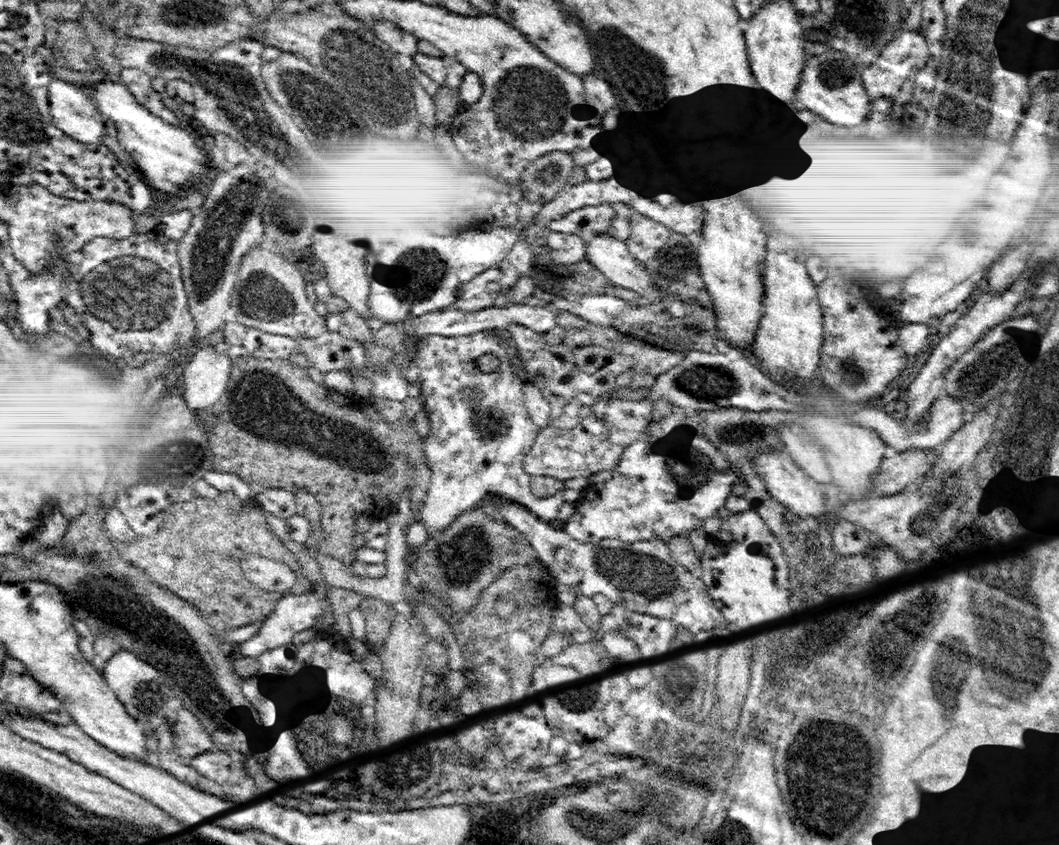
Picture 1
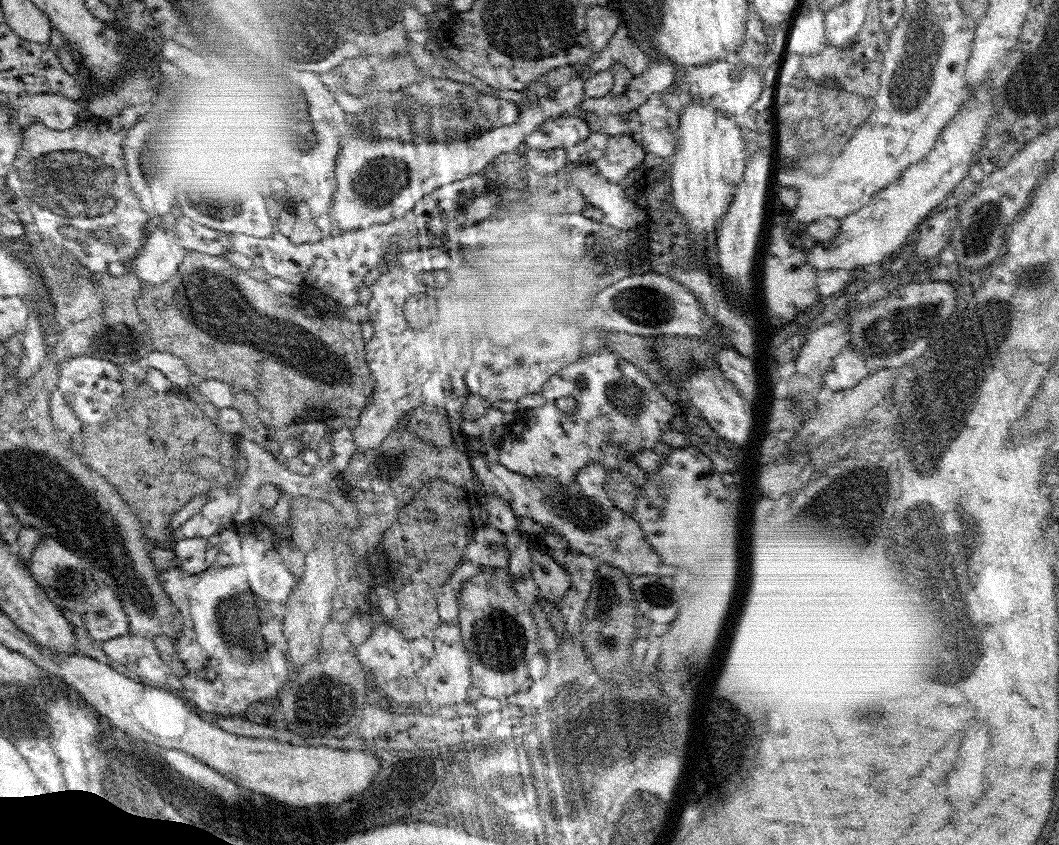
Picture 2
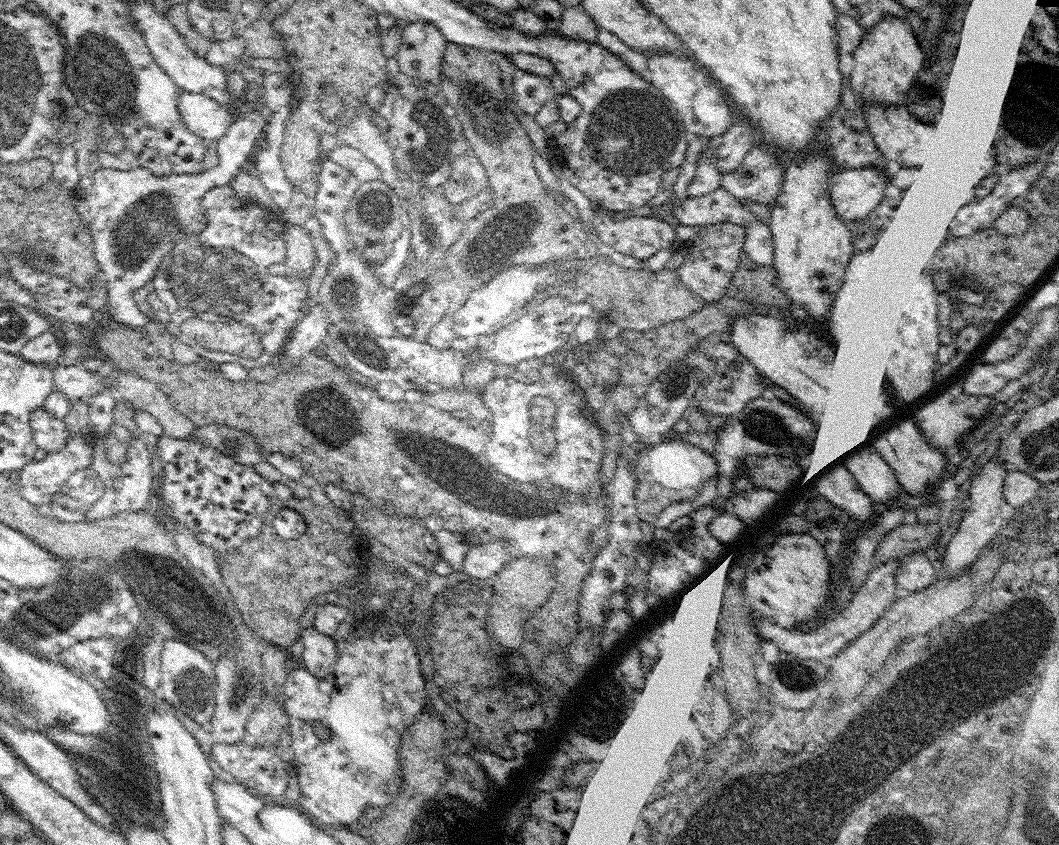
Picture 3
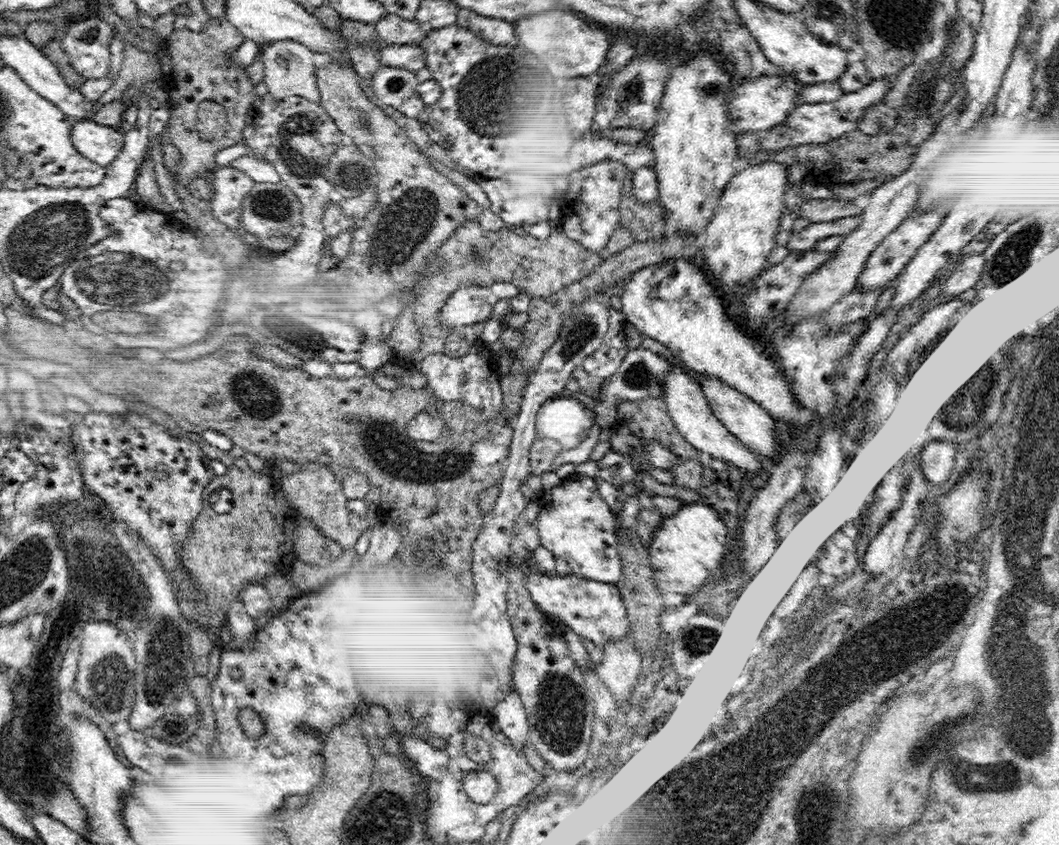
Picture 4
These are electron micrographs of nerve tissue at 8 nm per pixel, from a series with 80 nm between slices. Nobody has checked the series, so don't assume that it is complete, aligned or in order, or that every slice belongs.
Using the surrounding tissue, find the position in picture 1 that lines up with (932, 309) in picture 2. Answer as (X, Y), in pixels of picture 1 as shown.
(1007, 351)

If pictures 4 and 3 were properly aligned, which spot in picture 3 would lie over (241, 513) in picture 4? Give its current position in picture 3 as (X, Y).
(311, 538)

